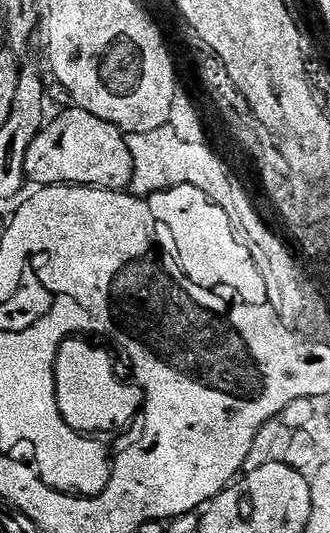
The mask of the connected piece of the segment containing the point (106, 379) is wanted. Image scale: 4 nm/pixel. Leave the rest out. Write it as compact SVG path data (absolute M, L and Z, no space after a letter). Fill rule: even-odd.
M69 337L61 343L57 379L60 403L70 423L84 429L106 429L106 433L114 433L136 418L141 407L141 391L133 383L120 381L116 371L110 353L98 351L96 341Z

